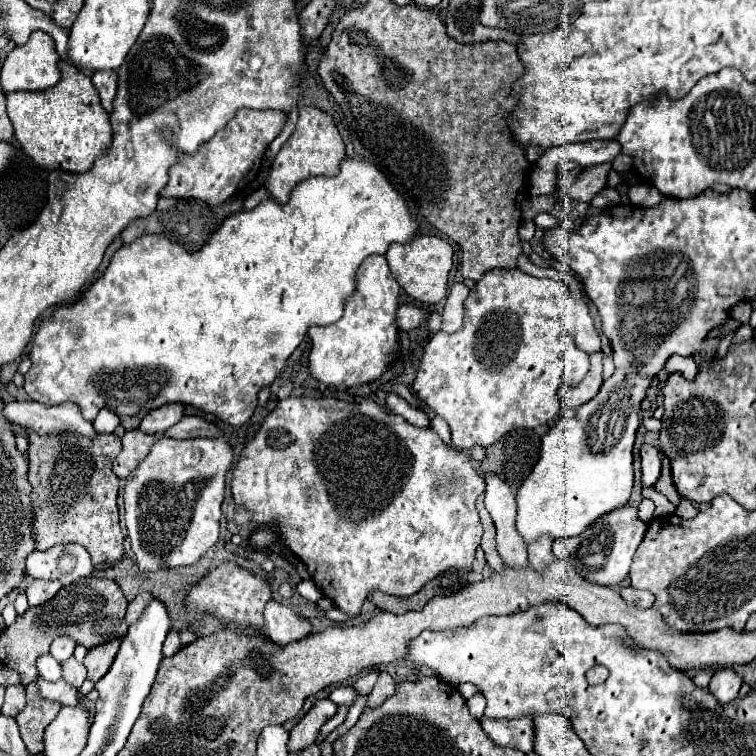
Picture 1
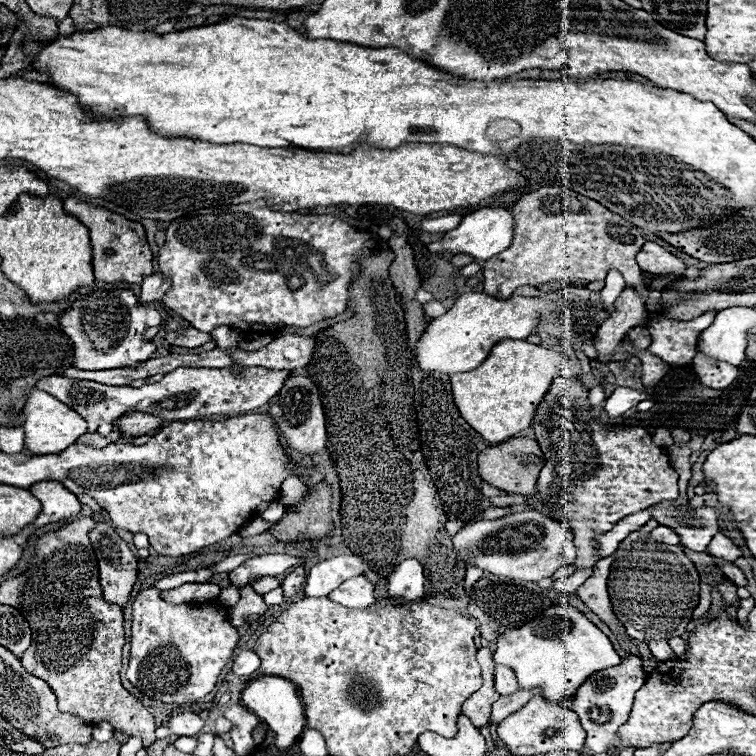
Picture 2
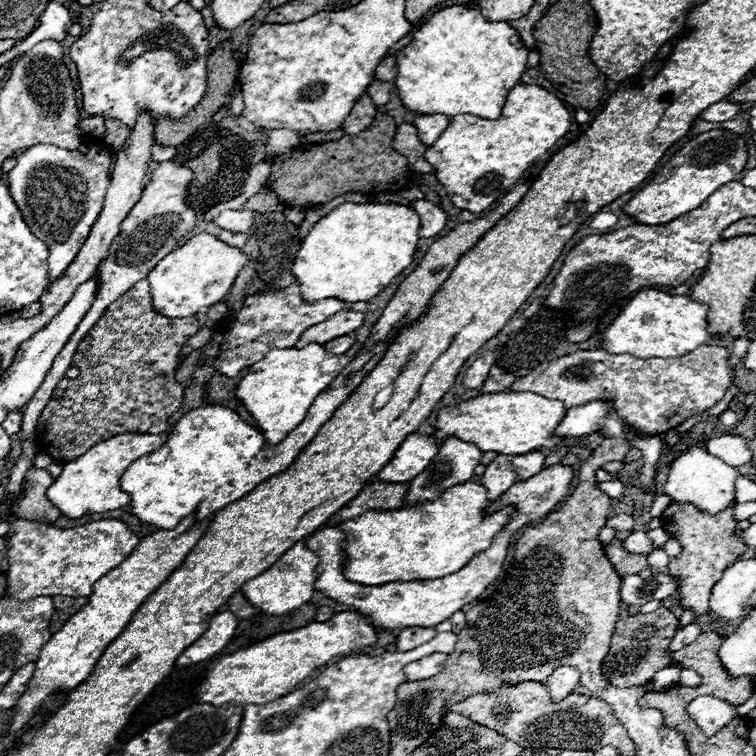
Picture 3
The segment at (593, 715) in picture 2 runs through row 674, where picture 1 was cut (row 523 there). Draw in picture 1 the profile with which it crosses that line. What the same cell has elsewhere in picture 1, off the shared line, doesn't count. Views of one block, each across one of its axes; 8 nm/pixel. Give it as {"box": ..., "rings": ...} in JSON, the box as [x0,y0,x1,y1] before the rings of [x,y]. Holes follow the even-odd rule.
{"box":[554,504,648,586],"rings":[[[624,504],[616,510],[600,516],[598,520],[594,520],[594,524],[590,524],[586,528],[586,532],[572,536],[572,538],[556,540],[554,556],[560,560],[572,560],[574,568],[578,572],[582,572],[582,576],[586,576],[586,580],[594,580],[594,584],[614,586],[614,584],[620,584],[628,576],[632,556],[634,556],[638,544],[642,542],[646,528],[648,526],[636,516],[636,508],[632,504]]]}

